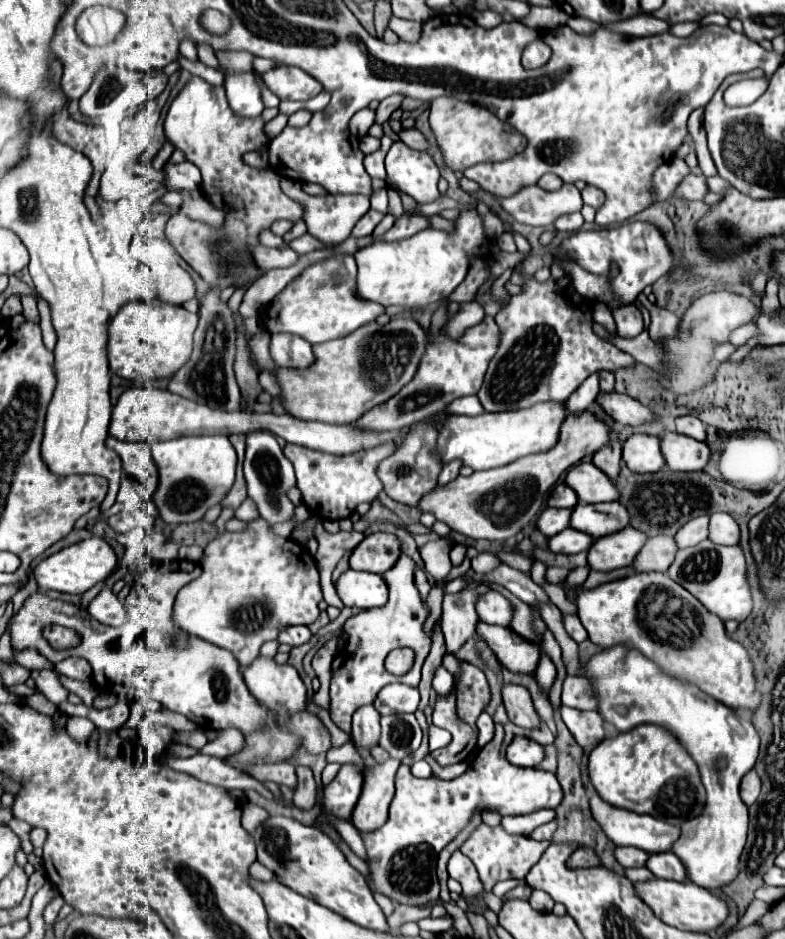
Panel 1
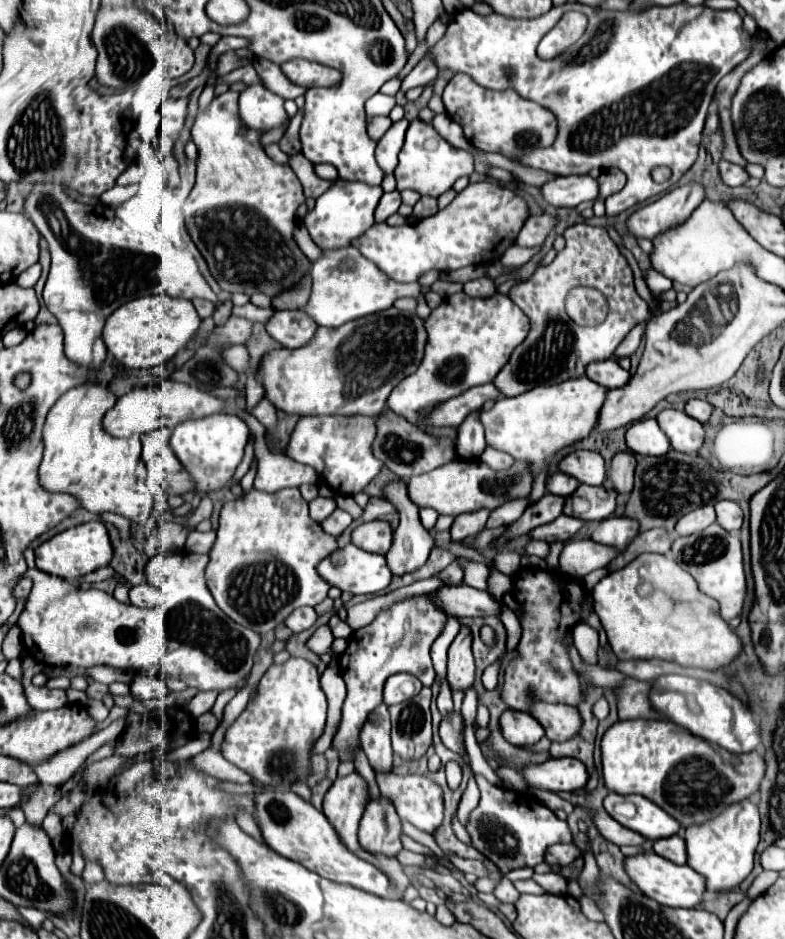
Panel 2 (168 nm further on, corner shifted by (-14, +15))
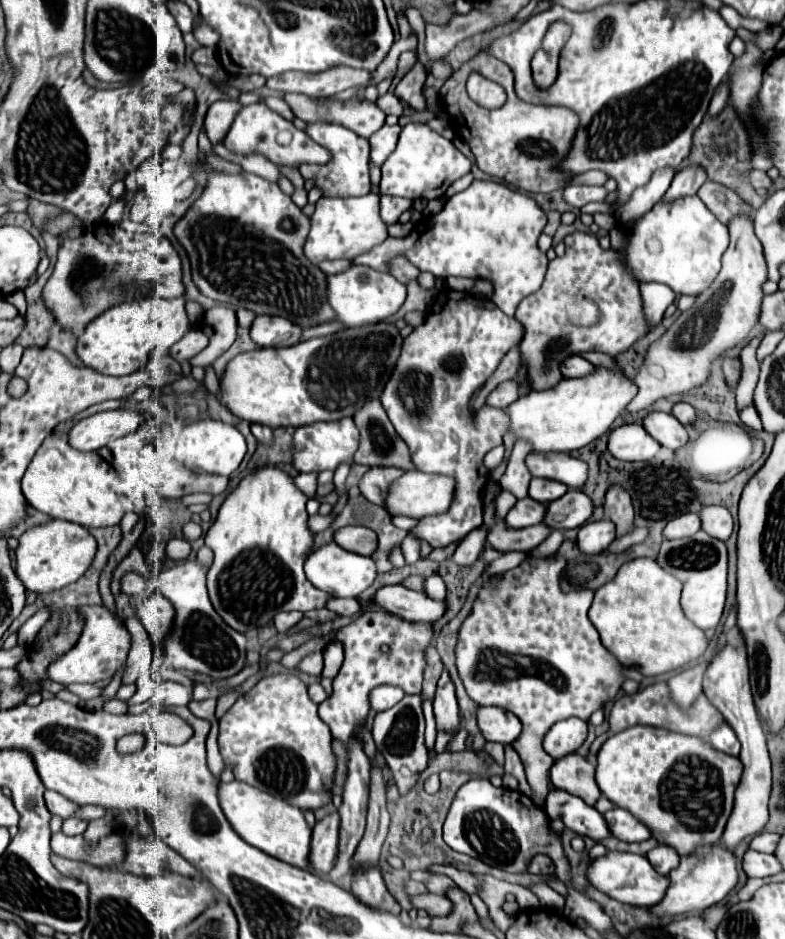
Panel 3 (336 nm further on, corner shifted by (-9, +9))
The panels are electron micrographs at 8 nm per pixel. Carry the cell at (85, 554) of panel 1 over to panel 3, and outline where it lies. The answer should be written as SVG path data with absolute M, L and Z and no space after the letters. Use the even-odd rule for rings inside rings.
M46 521L34 525L18 539L16 549L16 575L32 593L50 593L78 581L90 567L96 555L96 539L88 529L70 521Z

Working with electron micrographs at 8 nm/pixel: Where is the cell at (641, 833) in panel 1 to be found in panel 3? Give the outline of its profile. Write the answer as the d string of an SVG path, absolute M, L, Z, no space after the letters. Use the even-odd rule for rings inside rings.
M614 807L612 811L604 813L606 825L610 827L610 833L620 839L620 841L646 841L650 839L650 831L644 823L640 823L632 813L628 813L626 809Z

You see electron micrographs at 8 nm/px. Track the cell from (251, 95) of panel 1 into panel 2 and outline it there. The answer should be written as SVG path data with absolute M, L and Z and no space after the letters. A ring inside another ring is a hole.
M263 83L249 85L239 97L239 113L247 127L269 131L287 121L283 97L271 93Z

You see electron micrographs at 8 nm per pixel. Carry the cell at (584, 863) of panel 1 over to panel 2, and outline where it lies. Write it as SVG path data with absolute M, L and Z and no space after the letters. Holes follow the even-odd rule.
M567 843L567 845L551 845L547 849L547 855L545 855L545 861L551 865L551 863L557 863L557 865L571 865L575 859L581 857L581 851L575 843Z

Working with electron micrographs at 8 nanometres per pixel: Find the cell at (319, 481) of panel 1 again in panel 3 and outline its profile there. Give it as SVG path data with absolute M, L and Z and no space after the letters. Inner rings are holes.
M352 417L338 419L338 421L318 421L312 425L298 427L294 433L294 467L300 473L308 471L322 471L322 469L336 469L342 461L354 463L354 451L358 449L360 433L352 421Z

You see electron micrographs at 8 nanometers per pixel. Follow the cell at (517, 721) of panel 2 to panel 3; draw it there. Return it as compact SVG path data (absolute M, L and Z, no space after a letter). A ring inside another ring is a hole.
M478 707L478 729L486 741L498 741L502 745L512 743L520 731L520 719L500 707Z

